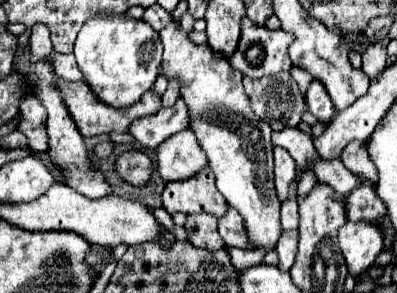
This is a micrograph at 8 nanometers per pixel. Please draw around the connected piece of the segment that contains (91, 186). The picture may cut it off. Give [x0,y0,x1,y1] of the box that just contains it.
[17,50,113,200]

